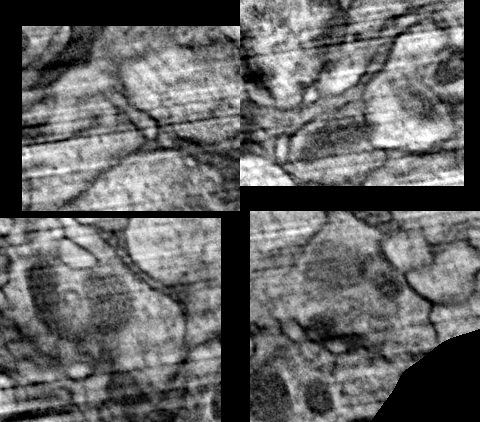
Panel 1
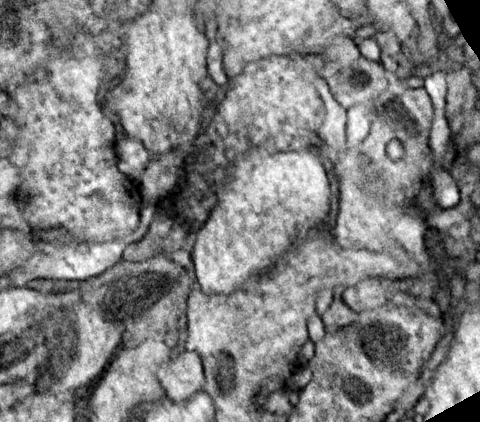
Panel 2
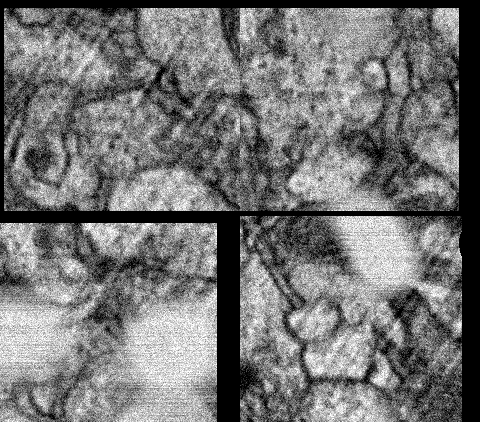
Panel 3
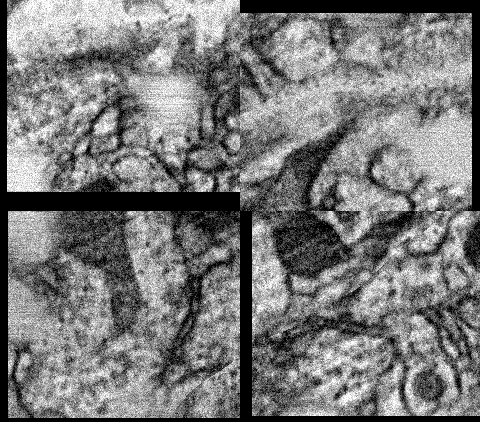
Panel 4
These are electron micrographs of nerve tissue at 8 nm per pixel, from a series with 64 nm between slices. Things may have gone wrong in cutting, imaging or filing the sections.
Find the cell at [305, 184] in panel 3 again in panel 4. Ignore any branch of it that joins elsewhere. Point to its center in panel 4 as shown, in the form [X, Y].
[302, 49]

